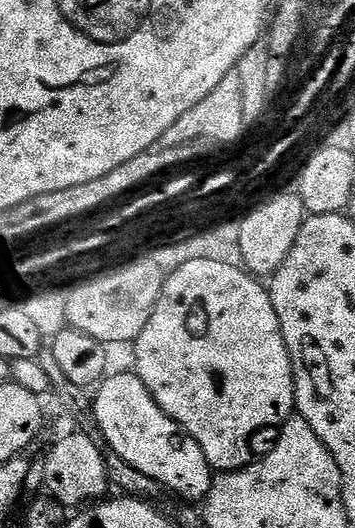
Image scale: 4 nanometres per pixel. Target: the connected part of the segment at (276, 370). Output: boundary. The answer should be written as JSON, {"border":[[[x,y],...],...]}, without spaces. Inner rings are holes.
{"border":[[[192,259],[192,263],[184,263],[184,267],[176,267],[170,273],[165,274],[160,291],[160,299],[156,299],[156,307],[140,335],[132,342],[134,349],[133,372],[148,387],[152,399],[163,411],[176,422],[179,427],[204,451],[204,459],[208,459],[211,470],[218,473],[231,473],[237,469],[245,469],[251,464],[250,440],[257,435],[261,429],[273,430],[281,427],[290,417],[295,416],[296,406],[294,403],[294,368],[290,362],[290,352],[284,343],[284,335],[280,327],[280,319],[276,319],[276,307],[272,307],[269,288],[257,276],[251,275],[242,265],[229,265],[219,263],[213,259]]]}

